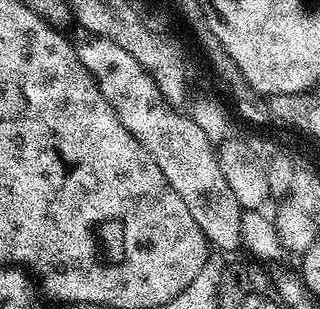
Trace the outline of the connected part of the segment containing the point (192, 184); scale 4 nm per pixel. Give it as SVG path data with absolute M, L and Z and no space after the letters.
M85 36L75 46L79 60L91 72L99 84L107 104L119 116L119 120L143 148L159 164L159 172L167 176L167 184L179 192L179 200L187 204L187 212L195 219L195 224L209 241L210 247L221 250L238 249L241 246L242 208L235 200L227 180L223 180L223 170L219 168L217 150L189 117L178 107L171 106L159 92L152 74L148 74L131 52L119 48L110 38Z

